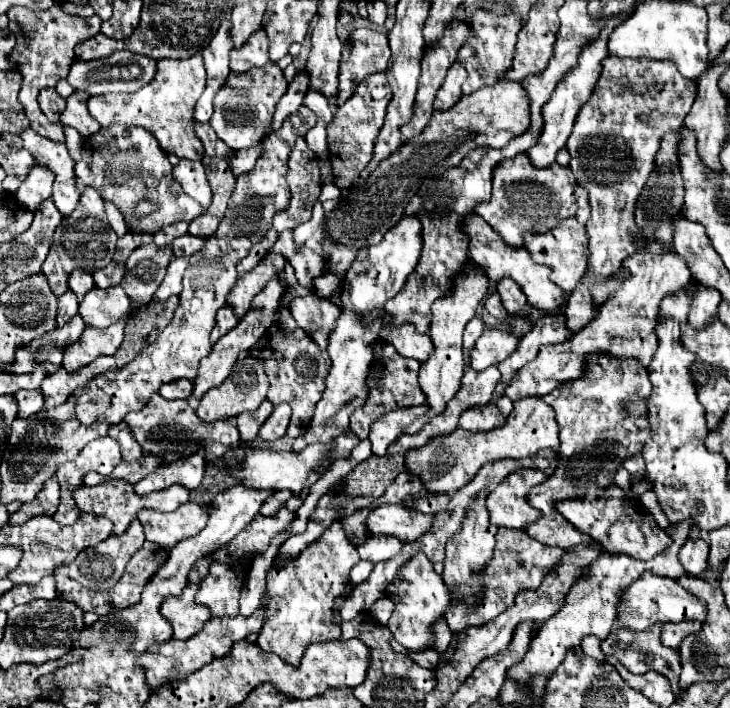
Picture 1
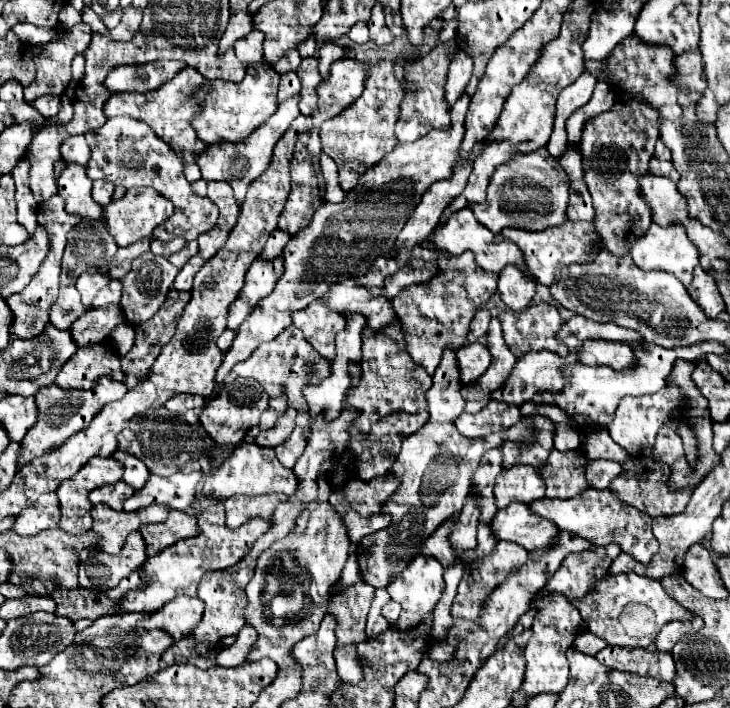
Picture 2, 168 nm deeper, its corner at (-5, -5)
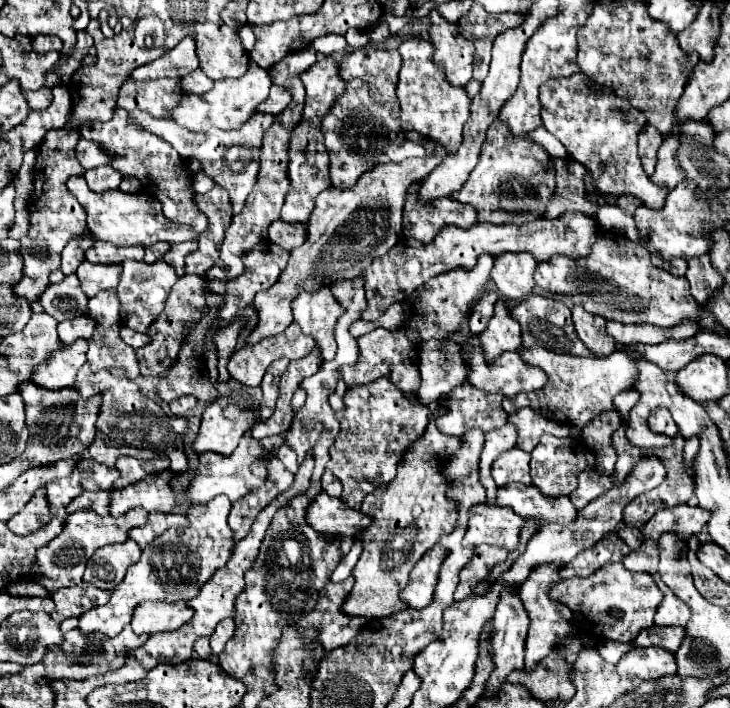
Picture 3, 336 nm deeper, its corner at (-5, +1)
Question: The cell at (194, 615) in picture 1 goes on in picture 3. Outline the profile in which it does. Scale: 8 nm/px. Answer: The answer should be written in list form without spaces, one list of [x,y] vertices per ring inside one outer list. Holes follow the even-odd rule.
[[[142,602],[132,616],[132,630],[136,634],[156,634],[176,630],[194,616],[194,610],[186,602]]]

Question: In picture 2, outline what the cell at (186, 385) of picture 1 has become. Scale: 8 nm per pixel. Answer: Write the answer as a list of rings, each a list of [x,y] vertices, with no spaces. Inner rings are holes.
[[[178,394],[166,402],[166,408],[172,414],[182,414],[186,410],[194,410],[194,408],[202,408],[202,406],[204,406],[204,398],[202,396],[190,396],[190,394]]]

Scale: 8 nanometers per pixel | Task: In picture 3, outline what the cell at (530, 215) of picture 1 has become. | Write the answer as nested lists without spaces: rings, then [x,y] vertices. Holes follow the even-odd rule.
[[[502,126],[502,138],[494,138],[494,140],[486,140],[486,142],[484,142],[484,148],[482,148],[482,154],[480,154],[480,162],[478,162],[478,166],[474,168],[474,172],[470,174],[470,178],[466,180],[466,184],[462,186],[462,190],[460,190],[460,192],[456,192],[456,194],[452,194],[452,198],[458,198],[458,202],[462,202],[462,204],[472,204],[472,206],[476,208],[476,212],[478,212],[478,220],[480,220],[480,222],[492,222],[492,224],[512,224],[512,222],[514,222],[514,224],[518,224],[518,226],[520,226],[520,224],[526,224],[526,222],[532,222],[532,220],[540,220],[540,218],[542,218],[542,214],[540,214],[540,212],[538,212],[538,214],[532,214],[532,212],[522,210],[522,204],[520,204],[520,202],[526,202],[526,198],[528,198],[528,196],[526,196],[526,192],[530,192],[530,194],[532,194],[532,198],[536,198],[536,200],[538,200],[538,204],[542,204],[542,206],[544,206],[548,200],[552,200],[552,196],[554,196],[554,192],[556,192],[556,180],[554,180],[554,158],[552,158],[552,156],[550,156],[550,154],[548,154],[540,144],[532,142],[530,138],[520,138],[520,140],[518,140],[518,138],[514,138],[514,136],[506,130],[506,126]],[[504,198],[506,198],[508,202],[512,202],[512,198],[514,198],[514,200],[518,200],[518,202],[516,202],[516,204],[520,204],[520,206],[518,206],[518,210],[516,210],[516,208],[508,210],[508,208],[506,208],[506,204],[500,204],[500,200],[504,200]]]

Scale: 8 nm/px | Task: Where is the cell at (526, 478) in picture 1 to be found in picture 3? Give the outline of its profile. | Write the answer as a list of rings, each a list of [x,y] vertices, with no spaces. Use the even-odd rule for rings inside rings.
[[[512,448],[506,454],[498,456],[492,466],[492,478],[496,486],[506,486],[514,482],[526,484],[526,486],[532,484],[530,482],[530,454],[520,448]]]

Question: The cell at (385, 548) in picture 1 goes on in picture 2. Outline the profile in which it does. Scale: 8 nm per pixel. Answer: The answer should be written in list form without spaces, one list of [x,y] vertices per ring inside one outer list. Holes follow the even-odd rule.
[[[416,556],[410,566],[400,574],[400,576],[395,577],[391,583],[387,586],[387,591],[391,595],[391,599],[400,603],[402,606],[402,614],[400,614],[400,620],[398,620],[398,626],[400,630],[404,628],[414,628],[418,626],[418,622],[422,620],[422,616],[426,616],[428,612],[434,610],[434,606],[438,604],[442,592],[444,592],[444,568],[442,564],[438,564],[438,560],[434,560],[434,556]],[[428,584],[428,594],[424,590],[424,586]]]

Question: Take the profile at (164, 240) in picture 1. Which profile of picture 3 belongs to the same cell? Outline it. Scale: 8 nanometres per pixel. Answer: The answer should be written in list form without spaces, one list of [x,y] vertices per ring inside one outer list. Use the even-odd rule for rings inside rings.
[[[156,242],[154,246],[146,246],[146,256],[144,256],[144,260],[146,260],[146,262],[156,262],[156,260],[160,260],[168,250],[170,250],[170,244],[168,244],[168,242]]]

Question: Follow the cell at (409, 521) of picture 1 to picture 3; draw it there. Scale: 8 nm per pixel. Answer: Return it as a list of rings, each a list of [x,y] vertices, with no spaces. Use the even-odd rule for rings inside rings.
[[[320,492],[314,502],[308,506],[306,520],[316,532],[354,536],[358,530],[368,528],[374,520],[362,510],[350,508],[340,498],[332,498],[326,492]]]

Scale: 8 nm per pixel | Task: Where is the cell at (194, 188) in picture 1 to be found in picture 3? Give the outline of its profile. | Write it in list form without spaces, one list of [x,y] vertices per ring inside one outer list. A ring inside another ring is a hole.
[[[198,172],[196,176],[194,176],[194,190],[198,192],[198,194],[206,194],[212,186],[214,186],[214,182],[206,176],[206,174],[202,174],[202,172]]]

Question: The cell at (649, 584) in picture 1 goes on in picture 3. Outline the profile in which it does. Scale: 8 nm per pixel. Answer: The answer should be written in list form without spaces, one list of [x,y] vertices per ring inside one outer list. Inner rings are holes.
[[[608,562],[592,576],[556,582],[550,590],[550,598],[570,606],[588,634],[616,642],[632,642],[642,630],[654,626],[654,614],[664,594],[658,590],[650,574],[630,572],[620,562]]]

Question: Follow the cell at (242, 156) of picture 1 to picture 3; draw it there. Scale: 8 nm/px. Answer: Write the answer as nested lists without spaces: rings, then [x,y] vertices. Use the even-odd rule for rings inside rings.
[[[132,110],[130,116],[134,118],[134,122],[140,122],[140,126],[146,126],[146,130],[150,130],[152,134],[158,134],[160,138],[164,138],[168,144],[174,146],[174,150],[182,156],[182,158],[196,158],[202,164],[202,170],[208,178],[212,178],[216,184],[220,184],[224,190],[228,190],[230,200],[232,200],[232,210],[240,212],[244,206],[246,196],[252,192],[254,184],[256,184],[256,176],[258,176],[258,168],[260,168],[260,146],[262,146],[262,138],[264,134],[270,130],[270,126],[276,122],[274,114],[254,114],[254,118],[250,118],[250,122],[246,122],[246,126],[242,126],[242,130],[232,130],[232,132],[224,132],[224,130],[210,130],[206,134],[198,134],[192,130],[186,130],[182,126],[178,126],[174,120],[170,122],[162,122],[162,118],[150,118],[150,114],[142,114],[140,110]]]

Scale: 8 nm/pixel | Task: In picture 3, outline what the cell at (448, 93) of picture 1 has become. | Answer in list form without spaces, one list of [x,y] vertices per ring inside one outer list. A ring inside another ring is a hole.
[[[436,10],[430,12],[430,40],[434,44],[434,58],[446,70],[446,80],[452,86],[466,86],[472,78],[474,44],[460,34],[456,24],[448,24]]]

